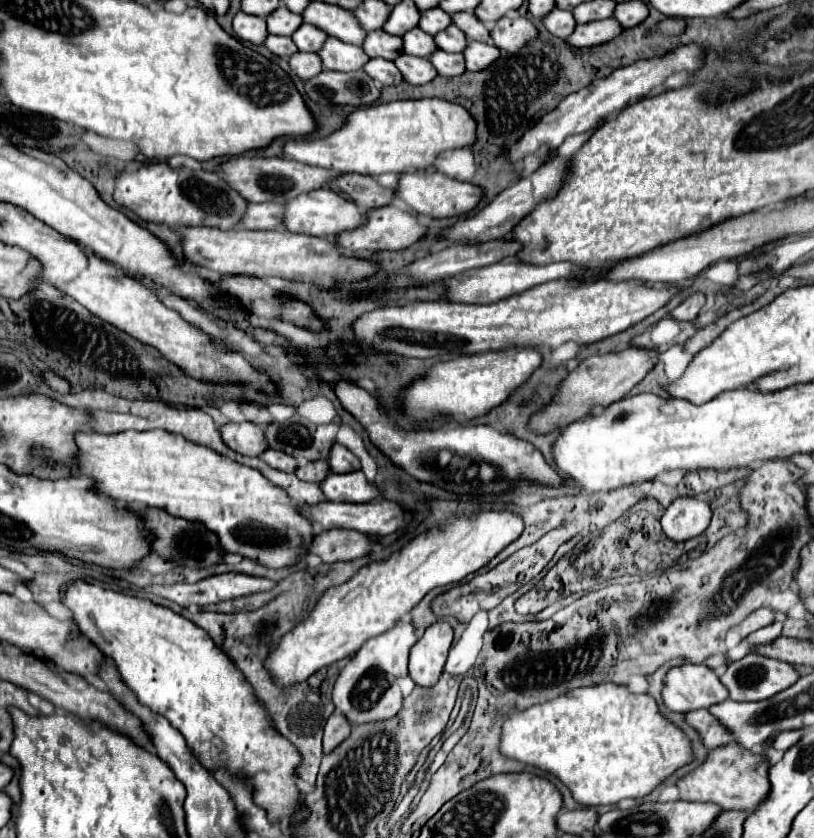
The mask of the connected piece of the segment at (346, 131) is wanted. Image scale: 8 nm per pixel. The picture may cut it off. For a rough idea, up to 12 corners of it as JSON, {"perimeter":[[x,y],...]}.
{"perimeter":[[439,98],[363,106],[285,156],[341,174],[429,170],[475,144]]}

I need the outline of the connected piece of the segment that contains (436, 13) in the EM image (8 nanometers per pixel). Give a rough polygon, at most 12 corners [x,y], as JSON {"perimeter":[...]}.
{"perimeter":[[441,8],[425,10],[419,28],[431,36],[451,24]]}

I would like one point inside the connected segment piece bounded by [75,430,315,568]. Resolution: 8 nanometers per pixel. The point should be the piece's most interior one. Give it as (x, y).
(159, 469)

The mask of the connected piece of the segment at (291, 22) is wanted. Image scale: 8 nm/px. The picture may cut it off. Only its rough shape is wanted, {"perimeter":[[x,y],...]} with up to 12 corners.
{"perimeter":[[283,4],[267,16],[269,34],[291,36],[303,24]]}

